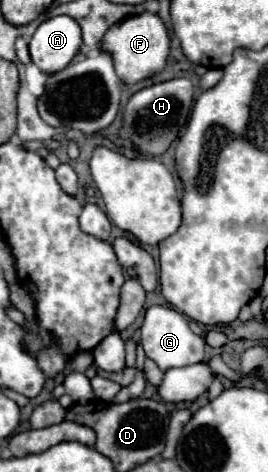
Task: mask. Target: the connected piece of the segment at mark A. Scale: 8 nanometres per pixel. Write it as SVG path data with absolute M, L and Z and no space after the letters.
M55 16L45 20L29 42L29 54L33 64L43 72L63 70L83 44L81 28L71 16Z

